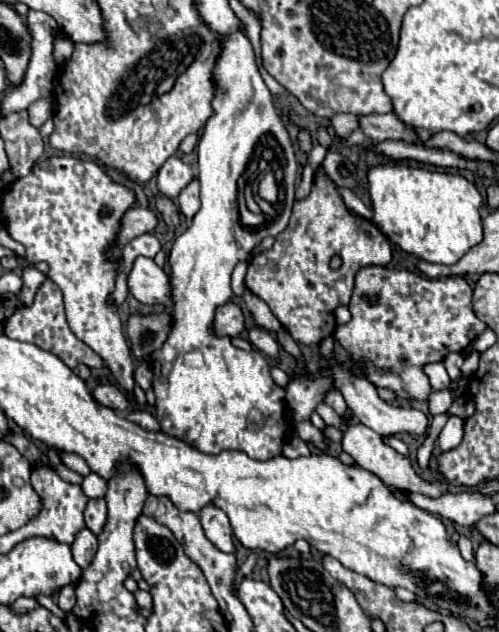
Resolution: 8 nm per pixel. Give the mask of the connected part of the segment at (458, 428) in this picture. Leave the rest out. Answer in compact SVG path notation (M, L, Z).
M449 416L445 428L439 434L441 450L451 450L451 448L459 446L461 438L463 438L463 420L459 416Z

